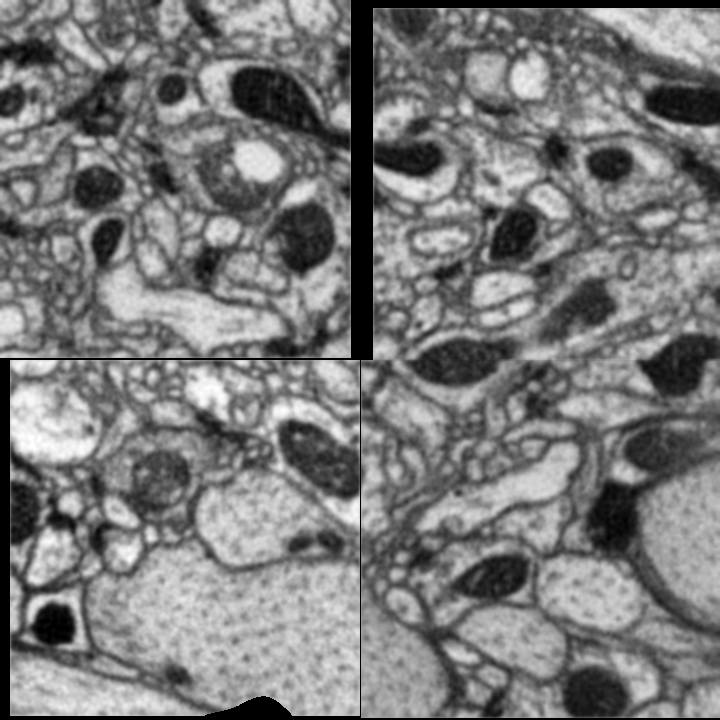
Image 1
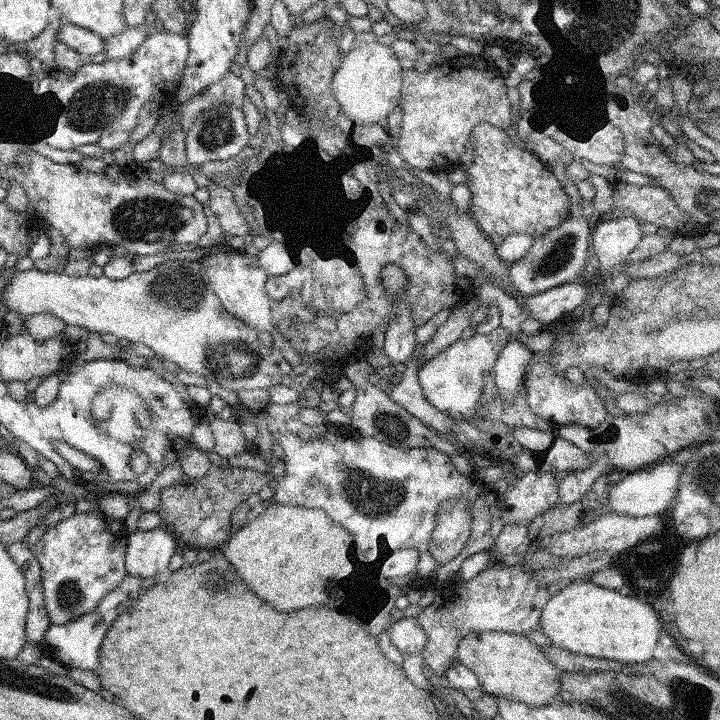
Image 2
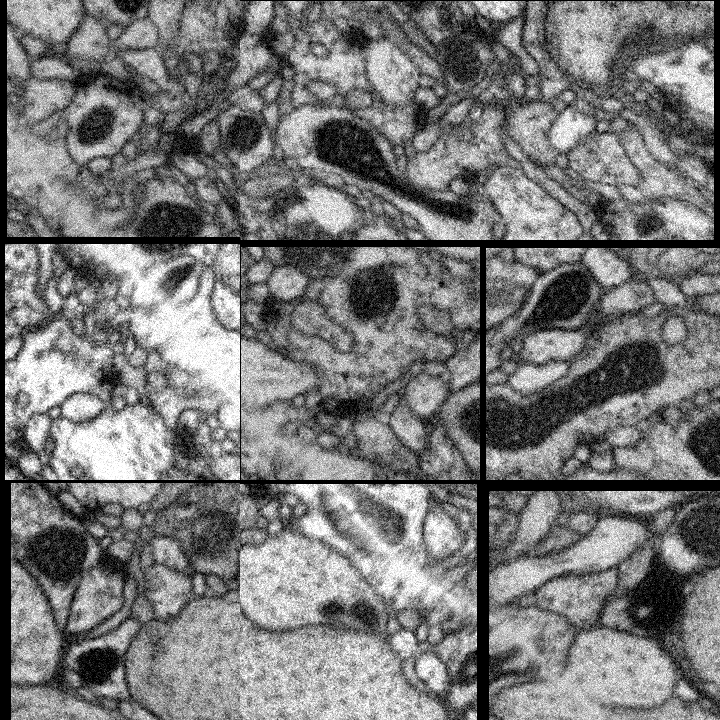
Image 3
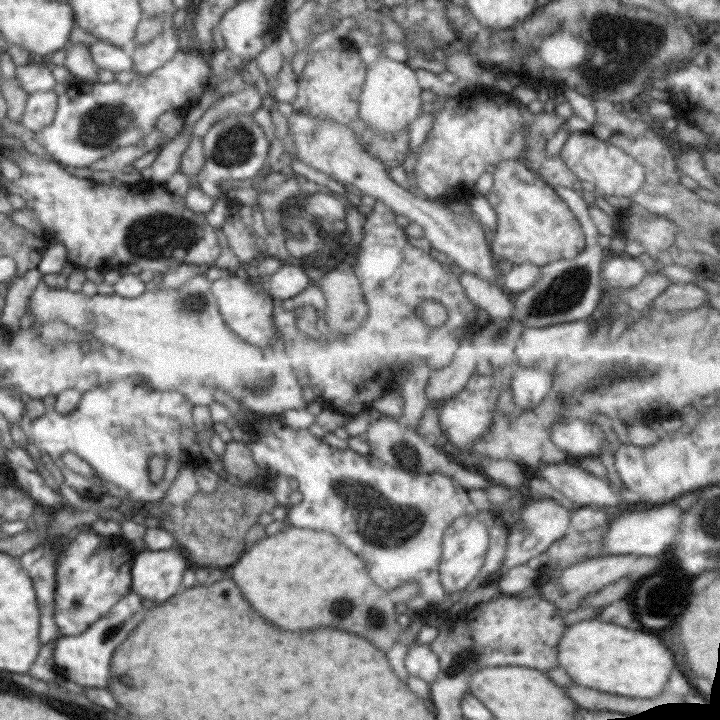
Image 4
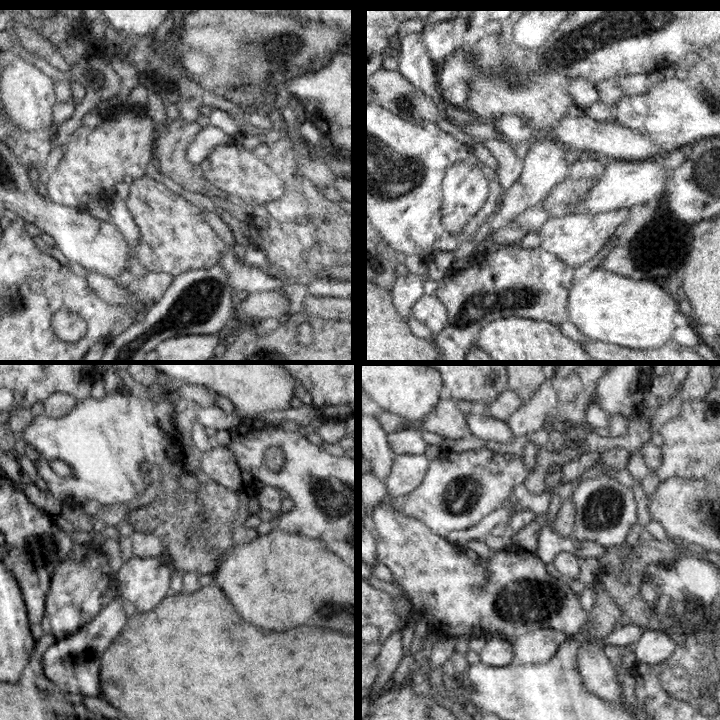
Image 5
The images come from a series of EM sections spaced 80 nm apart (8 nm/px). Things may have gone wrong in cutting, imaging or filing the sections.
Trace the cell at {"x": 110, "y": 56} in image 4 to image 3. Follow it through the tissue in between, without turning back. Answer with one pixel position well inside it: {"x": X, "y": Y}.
{"x": 150, "y": 63}

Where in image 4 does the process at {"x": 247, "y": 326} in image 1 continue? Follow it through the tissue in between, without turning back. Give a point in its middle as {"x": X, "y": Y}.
{"x": 182, "y": 330}

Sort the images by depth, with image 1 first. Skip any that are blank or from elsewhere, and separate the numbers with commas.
1, 3, 5, 4, 2

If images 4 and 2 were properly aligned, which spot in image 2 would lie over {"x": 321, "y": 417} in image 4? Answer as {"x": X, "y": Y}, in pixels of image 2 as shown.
{"x": 304, "y": 393}

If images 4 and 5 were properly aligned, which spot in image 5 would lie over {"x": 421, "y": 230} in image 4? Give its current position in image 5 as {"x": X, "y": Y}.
{"x": 57, "y": 240}

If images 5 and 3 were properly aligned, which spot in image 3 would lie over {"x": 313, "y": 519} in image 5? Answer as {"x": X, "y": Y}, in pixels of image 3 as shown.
{"x": 322, "y": 521}

